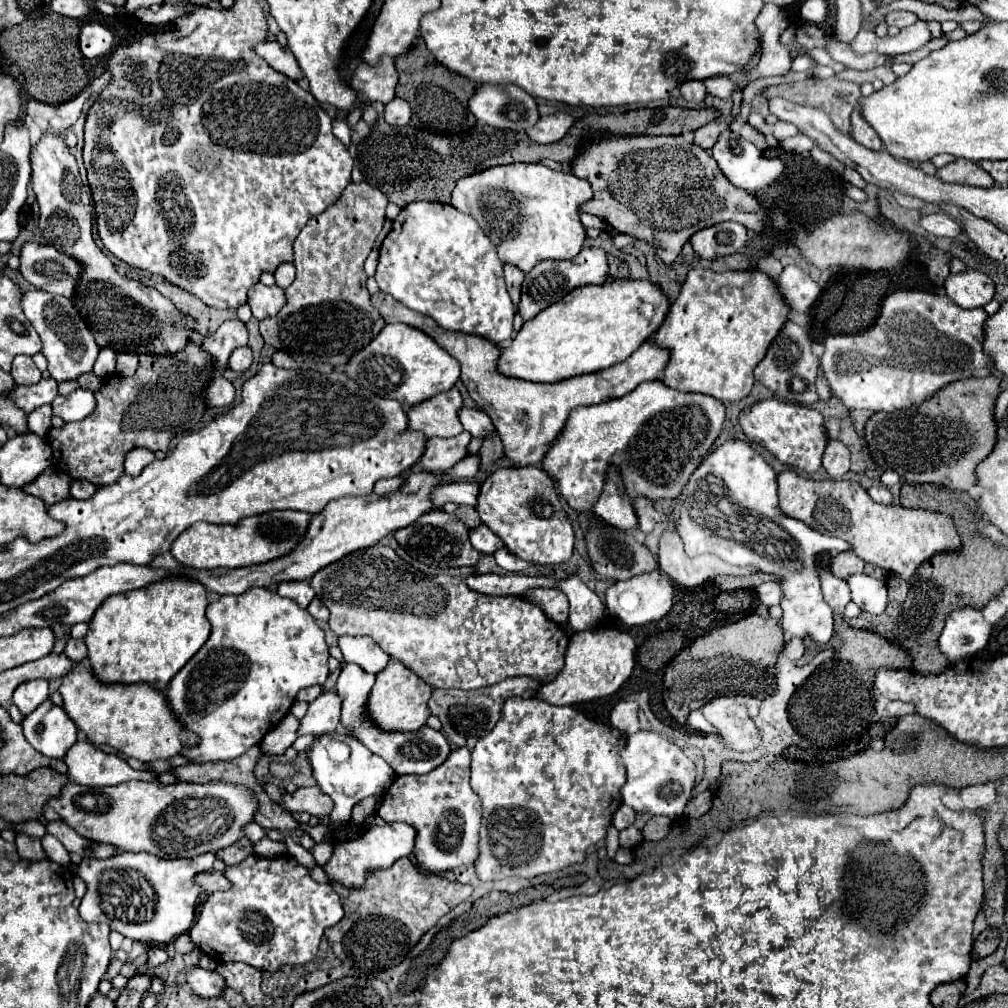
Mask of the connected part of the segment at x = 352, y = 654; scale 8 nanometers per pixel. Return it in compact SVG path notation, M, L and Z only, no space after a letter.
M340 636L338 646L346 662L358 664L368 674L376 676L388 666L390 656L368 636Z

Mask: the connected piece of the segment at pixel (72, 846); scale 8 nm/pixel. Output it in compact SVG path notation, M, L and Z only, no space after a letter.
M56 820L56 822L50 822L46 826L46 832L56 836L64 848L68 852L74 852L82 858L100 858L100 860L106 860L110 856L116 856L118 850L110 844L104 844L104 842L94 842L94 840L88 840L84 836L80 836L76 830L72 830L66 822L62 820Z

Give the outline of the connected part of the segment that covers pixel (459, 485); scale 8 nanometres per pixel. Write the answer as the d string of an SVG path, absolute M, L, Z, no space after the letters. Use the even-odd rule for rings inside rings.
M456 482L456 484L446 484L434 490L434 504L436 508L444 506L446 502L456 502L456 504L468 504L474 506L478 498L480 486L476 482Z

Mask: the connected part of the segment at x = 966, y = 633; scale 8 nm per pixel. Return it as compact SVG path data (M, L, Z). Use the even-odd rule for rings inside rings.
M964 606L948 614L938 644L950 662L958 662L982 650L990 632L992 626L982 618L982 612L978 608Z

